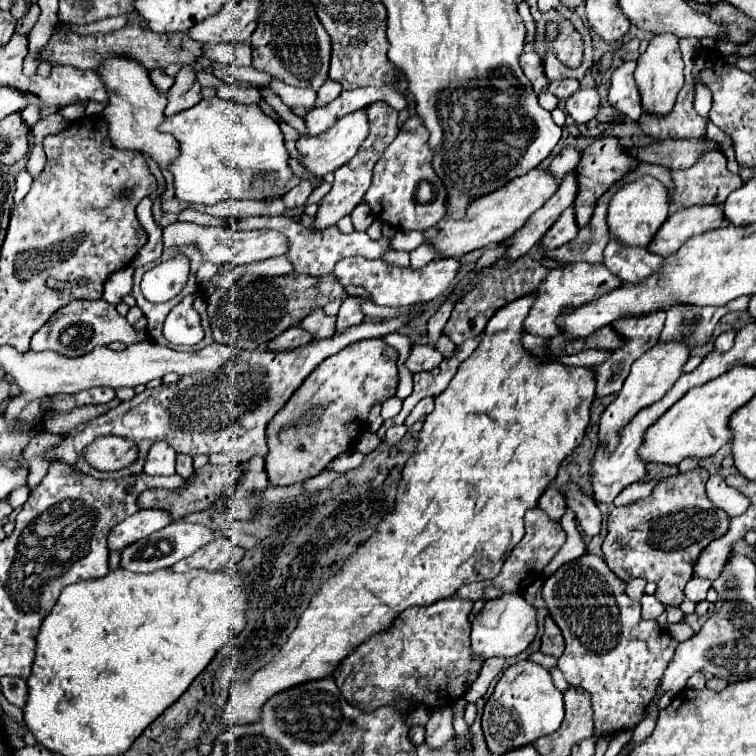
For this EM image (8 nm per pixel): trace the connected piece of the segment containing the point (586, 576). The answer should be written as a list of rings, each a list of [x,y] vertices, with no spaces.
[[[584,554],[578,560],[558,568],[542,586],[542,596],[550,610],[550,616],[562,630],[566,640],[566,650],[558,658],[558,668],[564,672],[572,686],[580,686],[592,694],[596,738],[612,736],[620,730],[632,730],[646,714],[648,702],[654,698],[666,666],[670,664],[678,640],[674,640],[666,630],[658,628],[656,620],[642,620],[638,602],[624,594],[626,582],[614,576],[600,556]]]

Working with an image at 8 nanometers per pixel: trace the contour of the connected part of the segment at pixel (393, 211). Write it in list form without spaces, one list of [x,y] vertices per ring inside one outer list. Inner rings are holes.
[[[424,126],[414,132],[400,130],[396,140],[388,144],[388,148],[374,166],[372,186],[364,194],[364,200],[370,204],[372,214],[380,222],[386,222],[396,230],[428,230],[444,218],[446,190],[430,166],[430,154],[432,152],[428,148],[428,130]],[[420,188],[430,190],[430,198],[426,202],[418,198]]]

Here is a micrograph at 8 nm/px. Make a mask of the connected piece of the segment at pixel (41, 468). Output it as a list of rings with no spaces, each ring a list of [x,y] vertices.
[[[40,432],[40,434],[34,434],[26,452],[24,452],[24,458],[28,460],[30,464],[30,476],[28,476],[28,486],[34,486],[34,482],[40,482],[50,466],[50,462],[46,460],[46,450],[50,450],[52,446],[60,444],[64,440],[62,434],[50,434],[50,432]]]

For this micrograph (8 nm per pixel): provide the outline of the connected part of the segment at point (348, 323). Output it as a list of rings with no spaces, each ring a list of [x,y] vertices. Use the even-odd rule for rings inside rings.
[[[348,298],[342,302],[340,306],[340,312],[338,312],[338,332],[346,332],[348,328],[352,326],[358,326],[362,324],[364,318],[362,318],[362,312],[358,310],[358,302],[354,302],[354,298]]]

